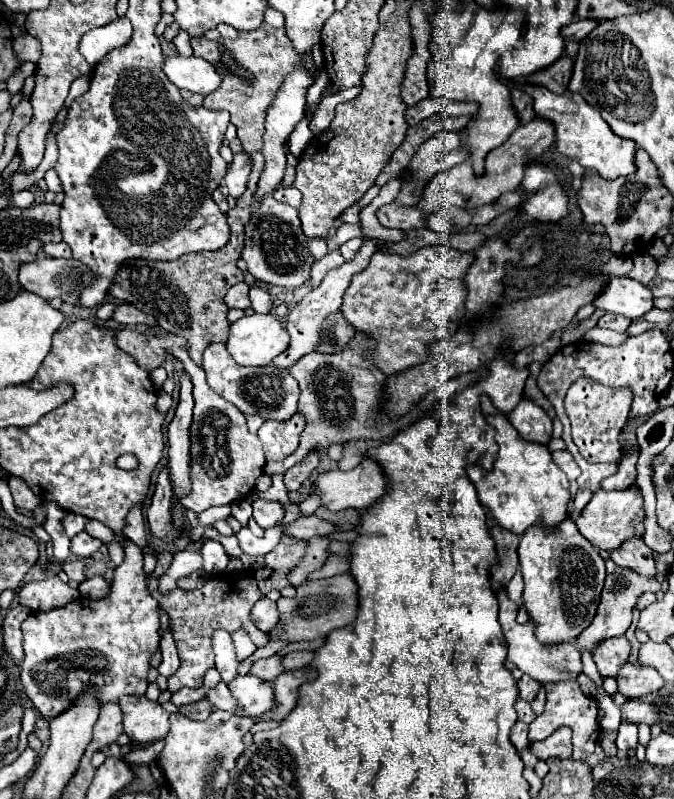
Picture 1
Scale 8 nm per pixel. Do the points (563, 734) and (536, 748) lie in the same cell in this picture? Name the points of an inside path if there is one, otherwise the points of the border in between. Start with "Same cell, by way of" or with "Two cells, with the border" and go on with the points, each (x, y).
Same cell, by way of (550, 746)

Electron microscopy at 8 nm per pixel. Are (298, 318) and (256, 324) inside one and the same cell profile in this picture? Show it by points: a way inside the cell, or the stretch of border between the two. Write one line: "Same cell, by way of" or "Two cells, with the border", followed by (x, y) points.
Two cells, with the border (274, 365), (276, 358), (280, 357), (289, 348), (290, 335), (285, 328), (285, 323)

